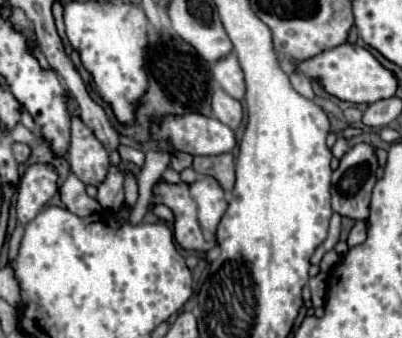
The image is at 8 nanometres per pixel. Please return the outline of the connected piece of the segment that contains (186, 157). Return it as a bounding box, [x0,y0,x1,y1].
[171,152,193,172]

